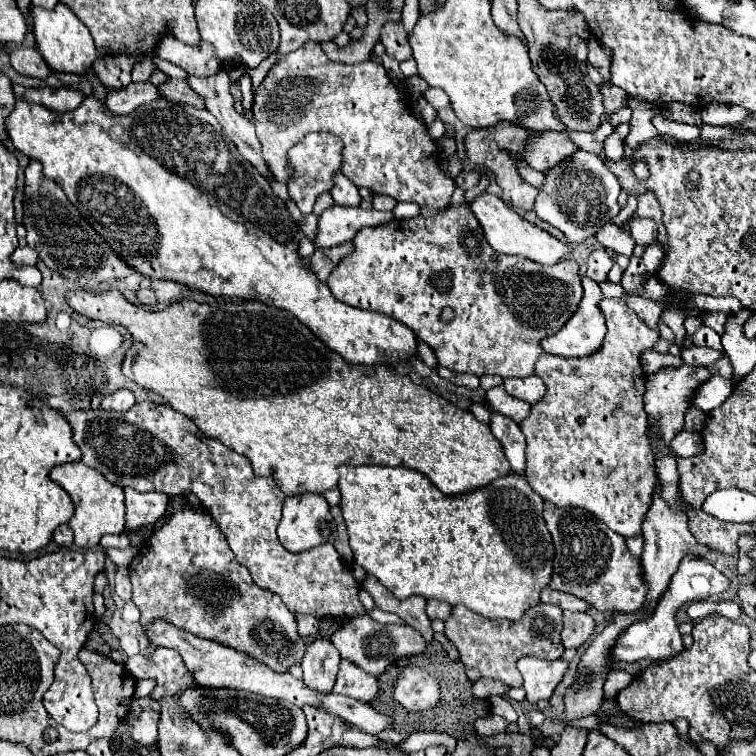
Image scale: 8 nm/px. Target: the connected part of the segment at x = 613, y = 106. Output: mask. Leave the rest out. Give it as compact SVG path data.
M603 83L599 85L599 93L603 97L603 107L605 107L605 119L611 117L613 113L617 113L619 109L623 109L627 105L627 95L621 87L613 85L613 83Z

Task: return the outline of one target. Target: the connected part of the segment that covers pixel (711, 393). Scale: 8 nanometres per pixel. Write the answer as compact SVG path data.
M711 375L703 385L697 387L697 391L693 393L691 407L697 407L701 411L711 411L715 407L719 407L731 393L733 389L733 381L725 379L721 375Z

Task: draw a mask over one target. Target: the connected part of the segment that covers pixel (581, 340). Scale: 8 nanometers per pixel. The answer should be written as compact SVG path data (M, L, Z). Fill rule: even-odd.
M583 277L583 299L577 315L573 315L573 319L569 319L569 323L565 323L565 327L557 335L541 341L543 353L571 359L585 357L597 351L607 333L605 319L599 309L601 299L603 295L599 285Z

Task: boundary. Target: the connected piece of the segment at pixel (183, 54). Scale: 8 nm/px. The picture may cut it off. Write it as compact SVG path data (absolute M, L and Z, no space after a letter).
M165 39L165 43L157 47L155 55L179 65L193 77L207 77L217 73L217 55L205 41L201 41L197 47L185 47L183 43L177 43L177 39Z

